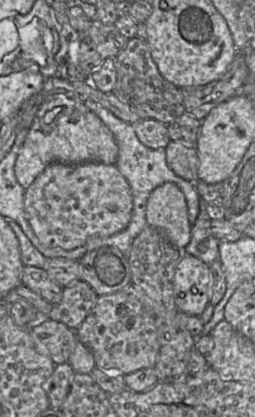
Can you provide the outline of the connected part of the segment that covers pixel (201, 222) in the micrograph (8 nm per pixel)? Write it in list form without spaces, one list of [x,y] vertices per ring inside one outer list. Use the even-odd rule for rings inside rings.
[[[200,197],[199,214],[191,226],[191,240],[183,253],[199,258],[209,266],[219,258],[220,241],[211,233],[211,219],[207,213],[207,204]]]

